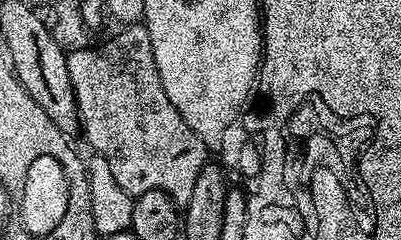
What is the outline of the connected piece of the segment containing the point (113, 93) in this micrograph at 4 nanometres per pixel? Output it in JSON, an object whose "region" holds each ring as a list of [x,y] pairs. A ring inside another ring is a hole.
{"region":[[[137,23],[128,24],[118,30],[120,32],[112,40],[105,41],[100,48],[79,48],[76,52],[71,50],[66,53],[69,78],[72,79],[73,92],[76,94],[81,136],[91,143],[90,151],[94,155],[103,156],[105,162],[109,162],[109,170],[113,173],[113,178],[117,178],[117,186],[121,186],[121,190],[125,190],[133,198],[145,194],[149,190],[161,190],[165,194],[169,194],[171,201],[176,206],[185,206],[189,202],[189,198],[193,198],[193,185],[197,183],[197,174],[201,174],[203,167],[209,163],[208,145],[203,144],[201,138],[197,138],[197,134],[193,134],[193,130],[189,130],[189,126],[185,126],[185,118],[181,118],[181,114],[177,114],[177,106],[173,106],[173,102],[169,102],[169,94],[165,94],[165,86],[161,86],[161,74],[157,74],[157,62],[153,58],[153,46],[149,42],[146,27],[142,23]]]}

